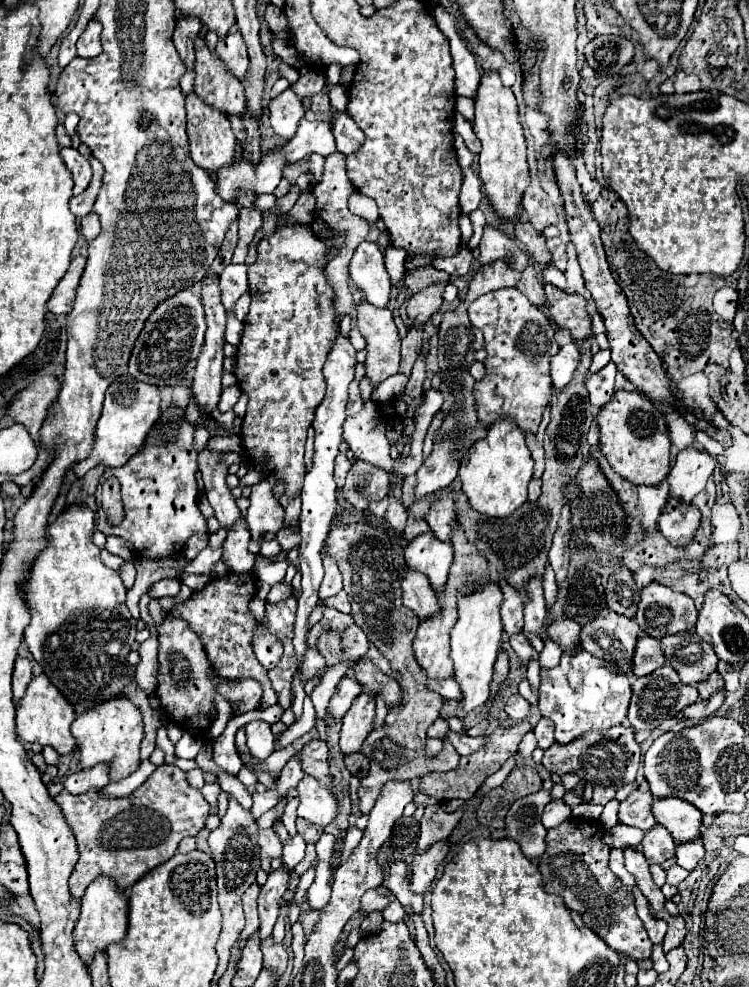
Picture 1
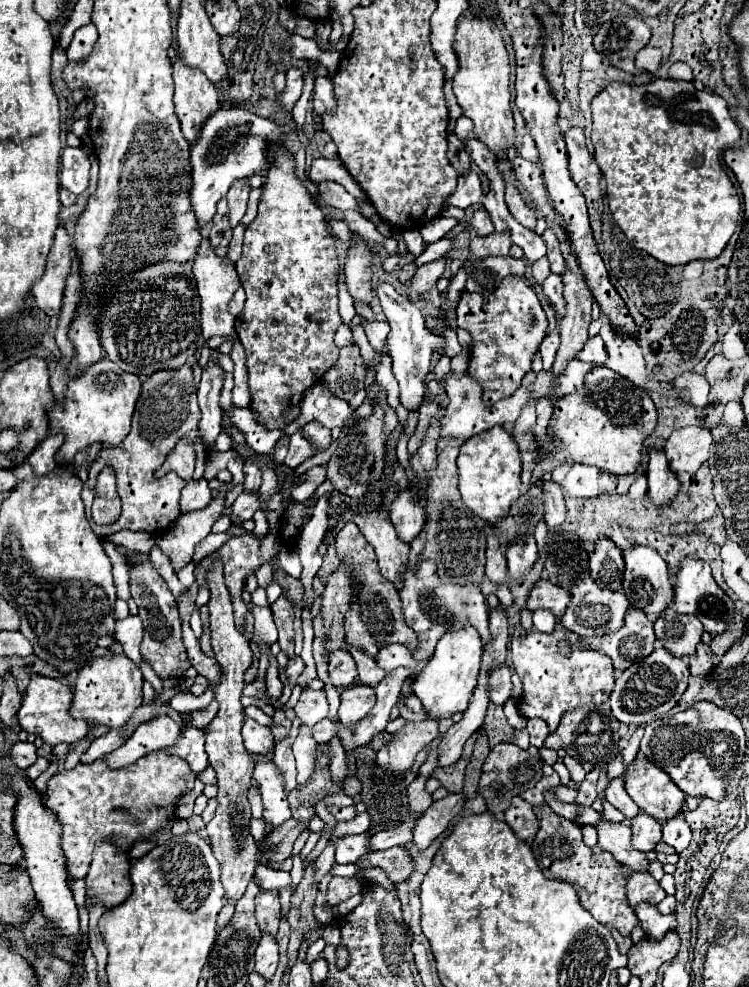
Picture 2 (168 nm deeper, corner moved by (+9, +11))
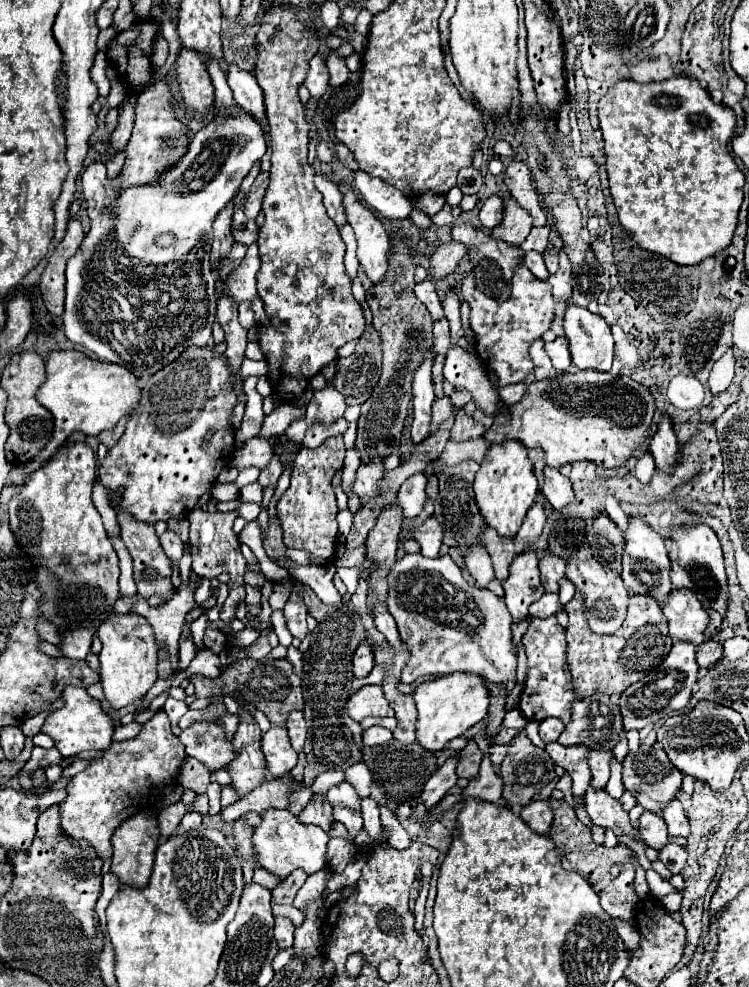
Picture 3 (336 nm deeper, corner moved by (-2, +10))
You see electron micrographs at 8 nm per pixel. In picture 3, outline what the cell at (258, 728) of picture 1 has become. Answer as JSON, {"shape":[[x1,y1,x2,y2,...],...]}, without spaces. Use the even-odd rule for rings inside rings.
{"shape":[[271,728,261,736,261,750,267,760,267,770,273,776,289,772,297,762,297,752,291,748,285,728]]}

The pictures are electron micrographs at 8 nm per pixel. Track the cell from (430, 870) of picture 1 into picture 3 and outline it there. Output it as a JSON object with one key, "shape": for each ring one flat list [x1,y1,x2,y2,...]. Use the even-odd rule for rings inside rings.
{"shape":[[489,754,483,758,479,776,469,782,469,786,463,790,461,798,475,798,475,800,485,800,485,802,497,802,501,800,501,790,503,782,501,776,495,772]]}

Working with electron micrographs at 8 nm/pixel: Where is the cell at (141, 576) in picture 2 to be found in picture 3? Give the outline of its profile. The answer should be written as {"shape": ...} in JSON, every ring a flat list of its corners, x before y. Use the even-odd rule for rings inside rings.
{"shape":[[119,512,117,514,119,526,121,526,121,540,125,542,131,558,133,558,133,576,135,576,135,584,137,584,137,592,143,598,151,598,151,596,159,596,163,598,163,602,169,602,173,598,173,584,171,584,171,560,163,554,163,548,159,544,159,538,155,534,153,524,145,524,145,522,137,522,133,520,127,512]]}

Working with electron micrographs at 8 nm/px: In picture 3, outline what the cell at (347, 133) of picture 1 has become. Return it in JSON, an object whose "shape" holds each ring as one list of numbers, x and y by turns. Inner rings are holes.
{"shape":[[331,50,327,56,327,68,329,68,329,86,331,88,339,88,347,82,349,70,345,66,345,58,337,56,335,50]]}

